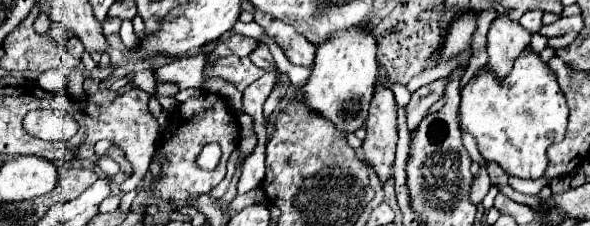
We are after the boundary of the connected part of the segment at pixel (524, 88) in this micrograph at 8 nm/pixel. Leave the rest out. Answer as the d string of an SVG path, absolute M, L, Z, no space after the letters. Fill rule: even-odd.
M526 46L520 56L514 60L512 72L504 80L496 80L492 70L480 70L462 90L460 90L460 126L464 132L476 138L476 146L486 160L498 162L508 174L520 178L540 178L548 166L546 148L554 142L560 142L566 132L568 122L568 106L564 94L556 84L556 74L542 62L540 54L536 54L530 46Z

